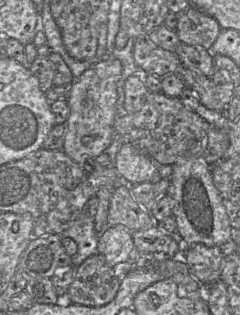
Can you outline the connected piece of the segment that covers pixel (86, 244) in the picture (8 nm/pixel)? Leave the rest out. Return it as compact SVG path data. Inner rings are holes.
M86 209L77 220L59 236L72 238L78 246L78 251L71 256L73 267L78 267L88 257L98 254L99 235L95 230L95 216L88 215Z

